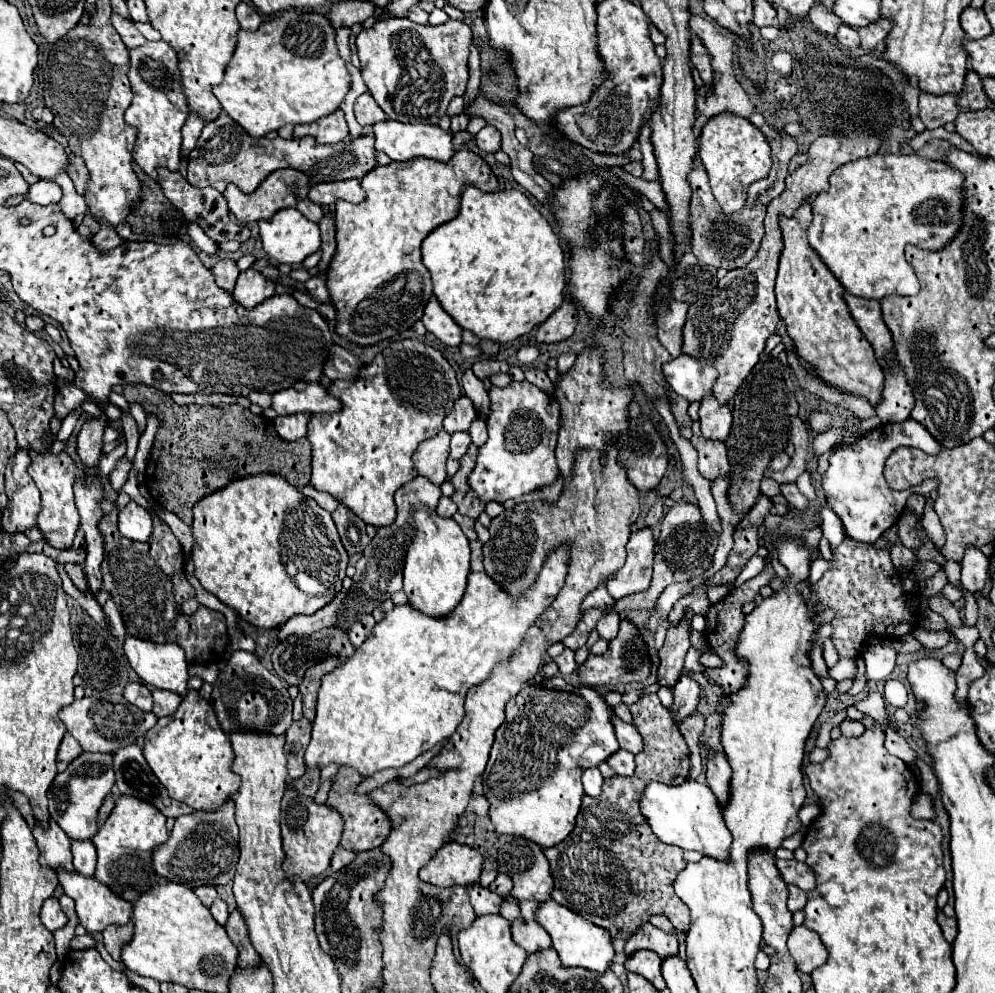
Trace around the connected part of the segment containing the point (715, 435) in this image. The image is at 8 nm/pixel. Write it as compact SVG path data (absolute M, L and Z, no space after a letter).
M706 397L700 403L700 427L702 435L712 441L726 441L732 427L732 413L728 405L718 405L716 397Z

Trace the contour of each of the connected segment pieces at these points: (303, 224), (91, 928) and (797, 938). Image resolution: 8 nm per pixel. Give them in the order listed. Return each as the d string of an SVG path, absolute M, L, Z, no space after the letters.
M280 209L272 219L258 223L264 251L278 263L302 263L310 253L320 249L318 225L306 219L298 209Z
M58 873L58 881L64 893L74 899L80 925L90 933L104 933L106 927L124 927L132 915L132 905L114 897L106 885L98 885L94 877L82 877L80 873Z
M804 925L792 929L788 937L788 951L796 961L796 969L806 975L810 975L816 967L828 961L828 951L824 943L814 931L806 929Z

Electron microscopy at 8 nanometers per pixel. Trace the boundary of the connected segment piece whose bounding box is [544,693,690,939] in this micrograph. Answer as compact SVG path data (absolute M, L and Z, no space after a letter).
M656 693L644 695L638 703L630 705L630 713L634 717L636 729L644 739L644 751L642 755L636 755L636 771L632 777L614 775L606 779L600 797L586 795L582 801L582 809L576 817L576 827L570 833L570 837L544 851L546 859L550 861L550 871L554 877L552 899L568 907L570 911L578 913L580 917L592 921L594 925L606 929L612 937L630 939L632 933L642 923L648 923L652 915L666 915L678 931L686 933L690 929L690 909L674 893L676 873L684 869L686 859L682 857L682 849L674 845L666 845L658 837L654 837L646 817L640 813L640 799L642 799L642 791L650 781L682 785L690 773L690 761L688 761L690 751L684 741L684 735L680 733L678 725L674 725L670 713L660 705Z

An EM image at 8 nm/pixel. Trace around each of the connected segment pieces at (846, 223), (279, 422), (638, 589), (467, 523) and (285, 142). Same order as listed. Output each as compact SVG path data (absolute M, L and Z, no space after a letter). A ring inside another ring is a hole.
M870 155L866 159L850 161L838 167L830 177L830 189L818 193L812 203L812 223L806 229L808 243L820 255L822 263L834 273L842 287L864 299L882 299L886 295L916 295L920 283L912 265L904 257L904 247L914 243L918 247L940 249L962 223L960 187L962 173L950 169L944 161L932 161L918 155Z
M296 413L296 415L286 415L286 417L276 417L274 427L276 433L284 441L296 441L306 435L306 425L308 425L310 413Z
M650 529L632 533L626 545L626 563L624 567L606 581L608 593L618 601L622 597L642 593L650 587L652 577L652 559L654 559L654 537Z
M456 513L454 515L454 519L456 519L456 523L462 527L462 531L464 531L464 535L470 539L470 541L476 541L476 531L474 531L474 521L470 519L470 517L464 517L464 515L460 515L460 513Z
M220 113L218 119L206 123L196 149L188 155L186 179L194 187L214 187L220 193L224 193L228 183L234 183L242 193L252 193L272 171L284 167L302 169L312 183L324 183L354 177L362 179L374 165L374 135L370 131L356 141L342 141L336 145L320 145L312 137L254 139L232 117Z

